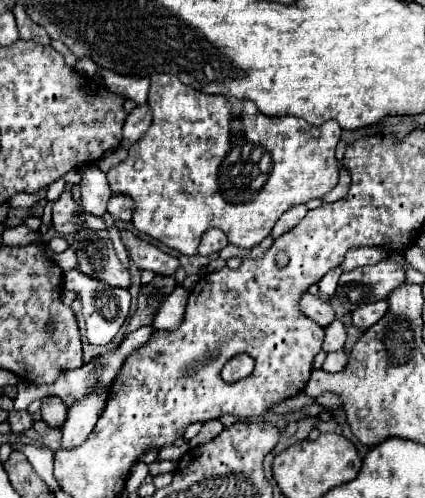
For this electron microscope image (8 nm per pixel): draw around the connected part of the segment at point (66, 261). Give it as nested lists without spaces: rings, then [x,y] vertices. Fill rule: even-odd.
[[[67,247],[63,253],[55,255],[55,263],[67,271],[67,269],[75,269],[77,267],[77,255],[75,255],[75,249],[73,247]]]

